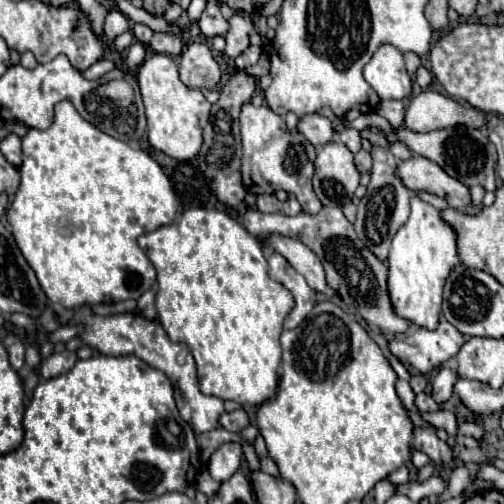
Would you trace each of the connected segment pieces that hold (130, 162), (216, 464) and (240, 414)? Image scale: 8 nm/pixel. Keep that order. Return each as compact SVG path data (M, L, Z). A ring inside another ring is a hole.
M70 101L54 107L54 123L48 129L28 129L22 137L20 189L6 211L12 235L24 259L34 269L50 303L76 309L82 303L100 305L138 299L156 283L156 271L136 239L142 233L174 221L178 197L162 167L142 151L137 141L118 141L80 117Z
M224 443L210 459L210 475L214 481L224 483L228 481L240 467L242 461L242 449L238 443Z
M238 409L238 411L232 411L232 413L224 413L220 417L220 425L226 431L242 431L248 425L248 415L246 415L244 409Z

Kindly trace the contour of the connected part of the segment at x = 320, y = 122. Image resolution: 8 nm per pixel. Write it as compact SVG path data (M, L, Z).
M316 113L304 115L298 123L298 131L318 149L334 139L334 127L332 121L326 117L320 117Z

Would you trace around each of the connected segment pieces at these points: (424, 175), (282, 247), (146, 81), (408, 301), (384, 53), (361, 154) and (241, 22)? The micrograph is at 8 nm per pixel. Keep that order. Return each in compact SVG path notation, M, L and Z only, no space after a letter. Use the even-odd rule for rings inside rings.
M416 155L412 159L402 161L396 169L396 175L400 175L400 179L410 191L422 189L422 191L428 191L446 199L450 207L462 213L468 213L468 215L480 213L480 207L472 203L470 189L458 179L452 179L438 163L432 163Z
M270 235L268 239L270 247L274 251L278 251L280 255L286 257L286 261L306 277L308 285L318 291L324 293L328 297L338 297L338 293L326 283L326 275L324 275L324 267L320 263L320 259L316 257L314 251L310 251L306 245L302 245L296 239L288 239L282 235Z
M152 53L138 67L136 79L146 107L146 131L150 145L178 161L196 157L202 147L202 127L210 115L210 103L206 101L206 97L198 89L188 89L180 81L176 61L164 53Z
M418 197L410 199L412 213L392 239L388 257L388 293L394 313L418 327L434 331L442 311L442 287L452 267L460 263L456 253L456 235L440 219L438 209Z
M380 45L370 63L364 67L364 79L380 99L404 99L412 91L402 53L394 45Z
M360 149L360 151L354 155L354 163L356 163L356 169L358 169L360 173L366 173L366 171L370 171L370 167L372 167L372 157L370 157L370 153L368 153L366 149Z
M232 15L230 19L230 31L226 33L226 55L230 59L236 59L244 49L248 49L250 45L250 31L252 31L252 23L246 21L240 15Z

